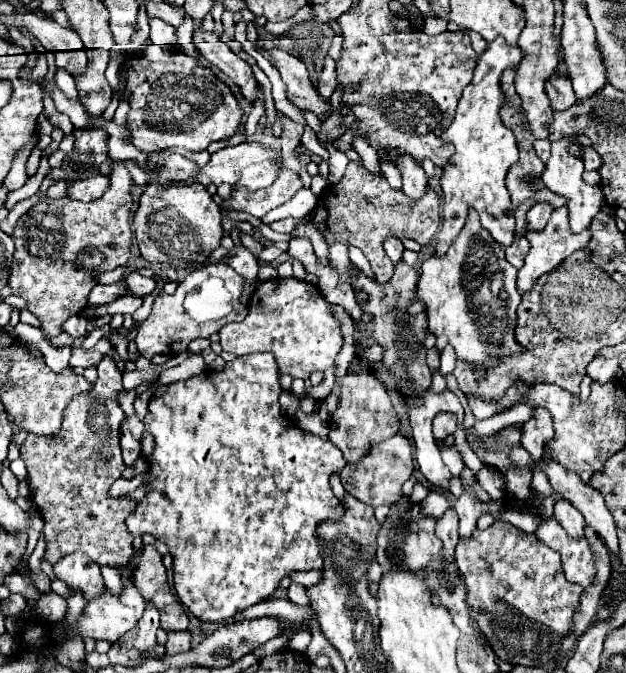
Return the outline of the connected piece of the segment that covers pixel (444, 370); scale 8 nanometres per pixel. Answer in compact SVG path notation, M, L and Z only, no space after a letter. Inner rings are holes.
M446 345L442 349L442 355L440 355L440 373L442 375L448 375L454 371L454 363L456 363L456 353L454 353L454 347L452 345Z

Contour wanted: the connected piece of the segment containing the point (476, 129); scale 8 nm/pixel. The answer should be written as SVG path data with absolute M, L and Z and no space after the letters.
M496 37L492 43L488 43L486 51L478 57L470 85L464 89L462 99L458 101L454 121L444 131L444 141L450 141L456 147L456 153L446 163L440 177L440 187L444 191L444 225L438 233L438 243L434 249L438 255L446 253L458 231L464 227L468 207L474 207L480 213L482 225L490 231L494 241L504 247L514 241L514 207L510 203L504 177L510 165L518 161L518 141L512 129L508 129L500 117L500 109L504 105L500 77L504 69L516 67L522 59L524 51L520 47L510 47L502 37Z

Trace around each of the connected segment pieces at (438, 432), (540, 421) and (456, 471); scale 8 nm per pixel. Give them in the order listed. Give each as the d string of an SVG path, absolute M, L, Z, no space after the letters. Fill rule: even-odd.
M440 411L434 417L434 437L438 441L444 441L448 435L452 435L456 431L456 415L454 413L444 413Z
M534 409L534 417L522 427L522 445L534 461L542 459L544 445L552 439L552 423L548 409Z
M440 443L440 451L442 451L442 459L444 459L444 463L448 465L450 473L452 473L452 475L460 475L462 467L464 467L464 461L462 461L458 449L456 449L454 445L448 447L446 443Z

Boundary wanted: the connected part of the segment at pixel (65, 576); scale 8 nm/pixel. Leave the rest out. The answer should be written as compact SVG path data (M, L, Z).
M72 553L60 559L54 565L56 577L62 579L74 591L80 591L84 597L96 597L96 593L104 593L104 579L100 573L100 565L84 557L84 553Z

